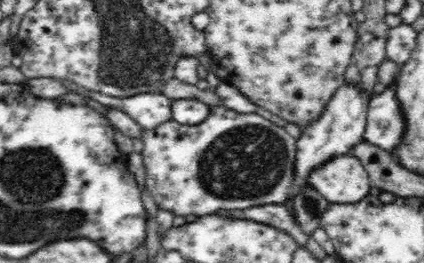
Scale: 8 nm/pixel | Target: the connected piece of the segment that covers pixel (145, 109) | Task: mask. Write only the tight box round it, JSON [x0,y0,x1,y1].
[63,80,172,131]

